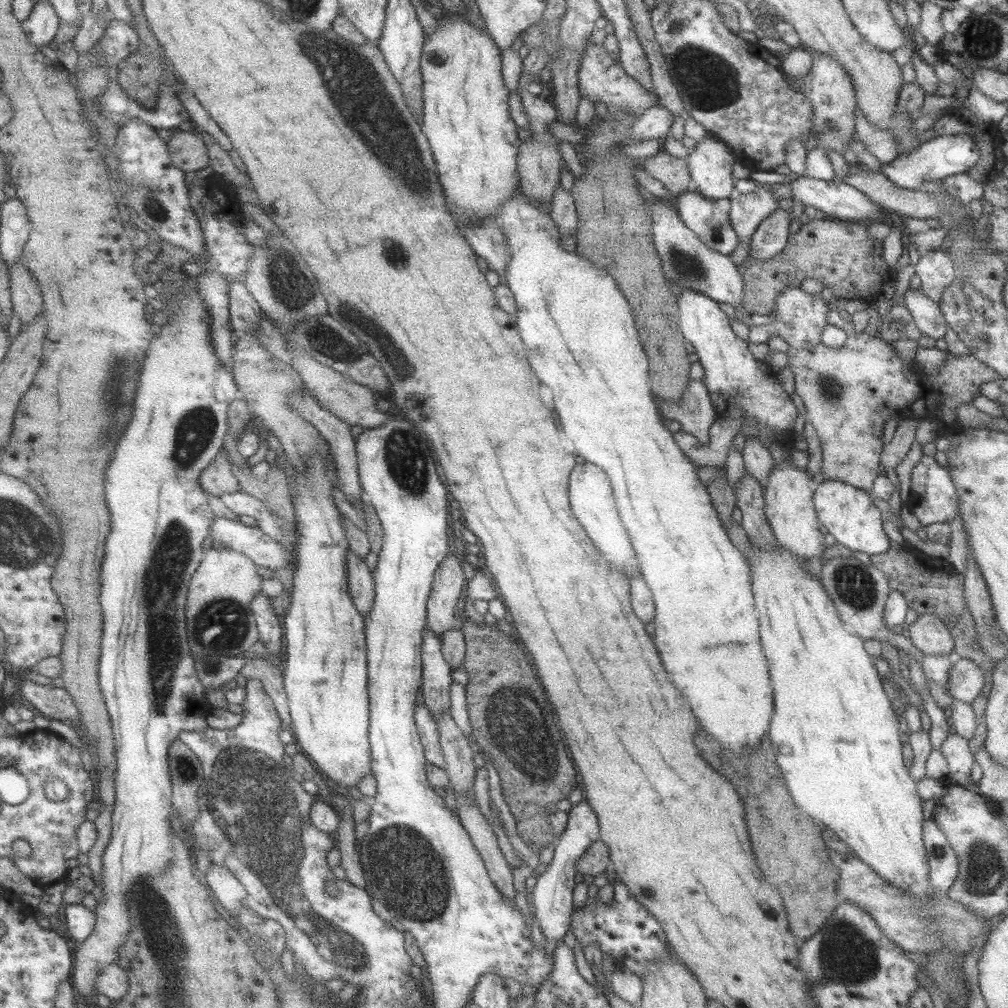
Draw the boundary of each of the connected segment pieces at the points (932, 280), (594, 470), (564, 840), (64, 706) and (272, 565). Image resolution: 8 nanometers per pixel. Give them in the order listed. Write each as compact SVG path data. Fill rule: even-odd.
M942 248L926 252L913 266L915 273L920 278L919 290L938 304L941 291L957 276L951 264L950 256Z
M585 461L583 464L577 464L571 474L569 487L573 511L581 524L585 526L589 539L597 546L597 550L601 550L601 554L605 554L605 560L609 562L610 566L613 566L613 569L620 570L629 578L640 574L640 564L636 558L636 552L632 542L629 542L628 532L621 522L616 498L613 498L612 484L605 472L591 462Z
M587 798L572 806L568 813L567 826L558 837L552 862L539 874L533 891L535 914L545 938L551 942L563 941L567 932L572 930L575 910L573 892L577 886L577 862L589 850L589 845L599 839L596 814L591 810Z
M24 679L19 693L50 719L68 723L71 719L82 718L73 695L63 686L58 688L51 684L41 685L33 680Z
M216 516L216 519L213 522L215 526L211 528L212 541L249 555L259 566L273 571L295 563L295 552L271 538L261 528L223 516Z

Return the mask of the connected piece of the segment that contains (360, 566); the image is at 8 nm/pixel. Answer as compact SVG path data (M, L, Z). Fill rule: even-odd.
M353 549L346 554L346 561L349 593L353 596L357 609L367 616L373 610L377 596L374 571Z

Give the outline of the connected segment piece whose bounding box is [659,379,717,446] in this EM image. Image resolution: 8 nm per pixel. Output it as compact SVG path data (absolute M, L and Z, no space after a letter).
M690 379L680 400L661 401L659 410L663 419L679 422L680 428L695 436L699 444L708 444L707 430L717 416L709 402L707 389L701 381Z

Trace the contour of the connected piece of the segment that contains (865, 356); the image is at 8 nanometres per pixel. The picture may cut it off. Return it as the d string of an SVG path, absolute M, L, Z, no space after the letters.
M848 333L848 337L846 340L846 344L841 348L827 348L827 346L823 345L821 342L814 346L811 350L803 349L790 349L787 350L786 354L786 367L791 370L794 374L794 392L801 398L802 403L804 404L804 408L806 410L806 420L812 424L815 429L816 435L818 436L821 448L821 469L820 473L823 475L823 479L833 480L844 482L844 484L856 487L857 489L869 492L872 488L872 482L875 478L882 473L882 469L880 467L880 459L879 455L883 448L883 442L881 441L883 424L885 424L886 420L890 418L895 418L897 424L900 420L903 419L915 419L916 422L919 420L925 419L933 419L935 414L942 409L943 406L947 406L949 408L956 408L961 403L970 403L971 399L975 396L975 394L979 393L979 385L982 382L989 382L993 380L998 380L999 375L995 370L989 368L986 364L983 364L980 360L974 357L974 355L953 355L947 352L946 361L943 366L940 366L940 370L936 374L932 374L932 376L925 376L923 369L912 361L910 367L903 368L901 364L901 359L897 357L897 353L895 353L895 349L891 346L891 343L887 341L881 341L877 336L869 336L866 333Z

